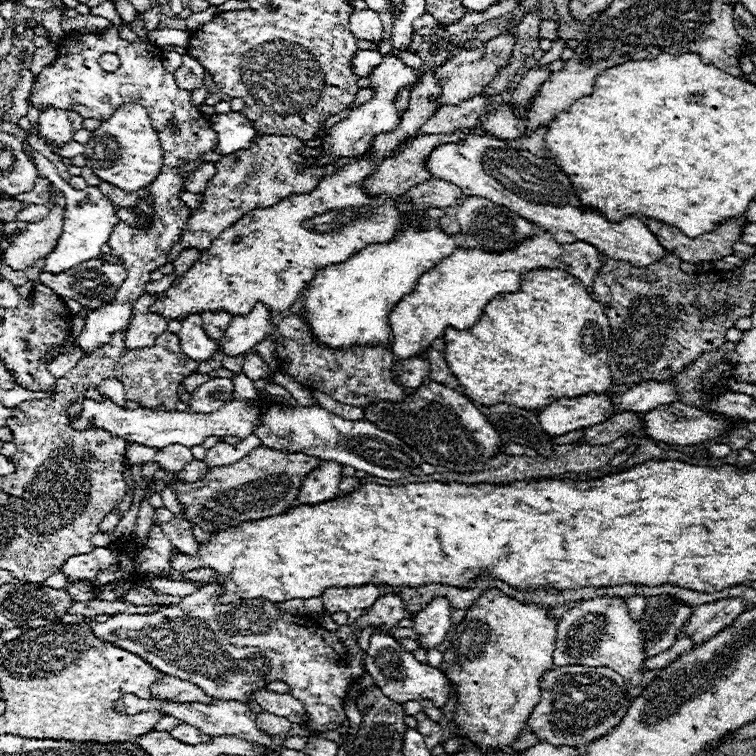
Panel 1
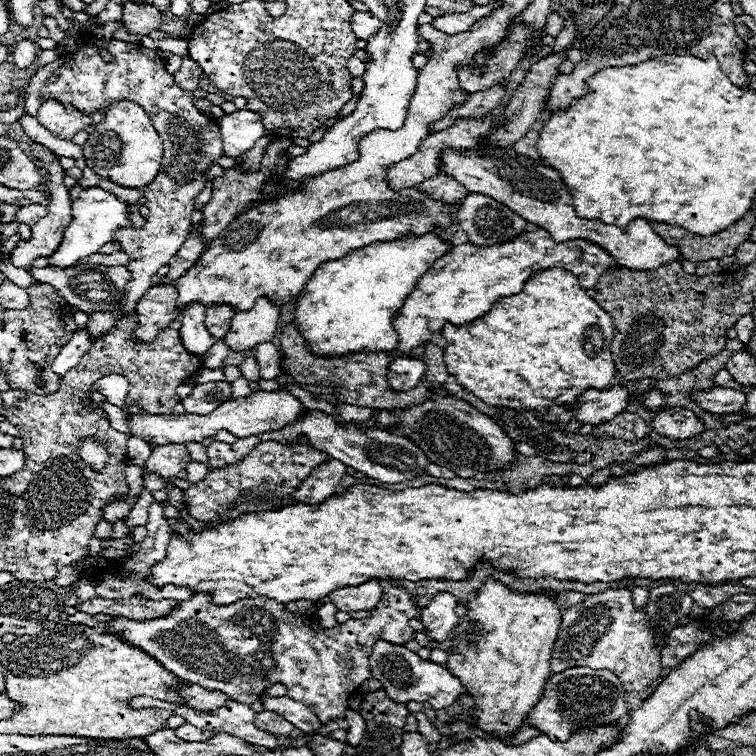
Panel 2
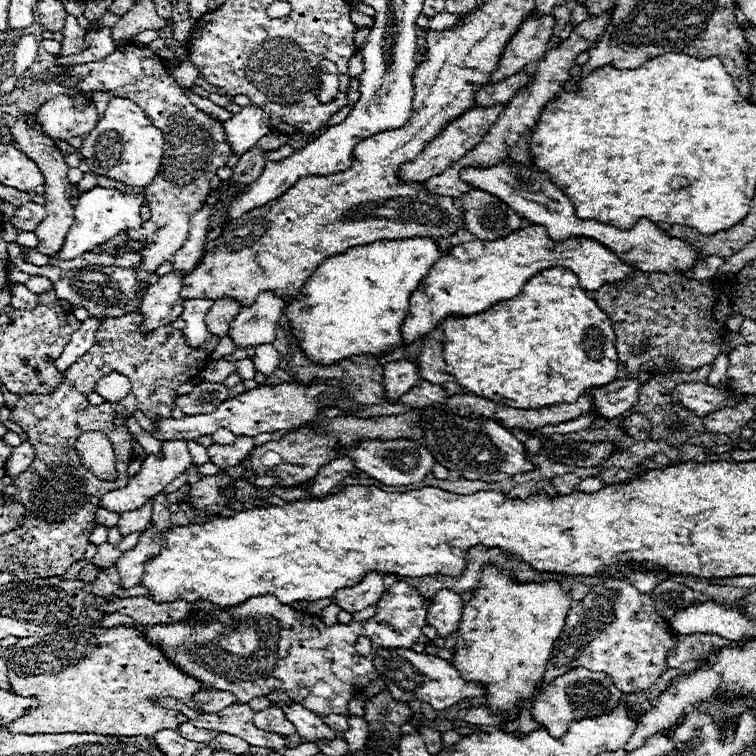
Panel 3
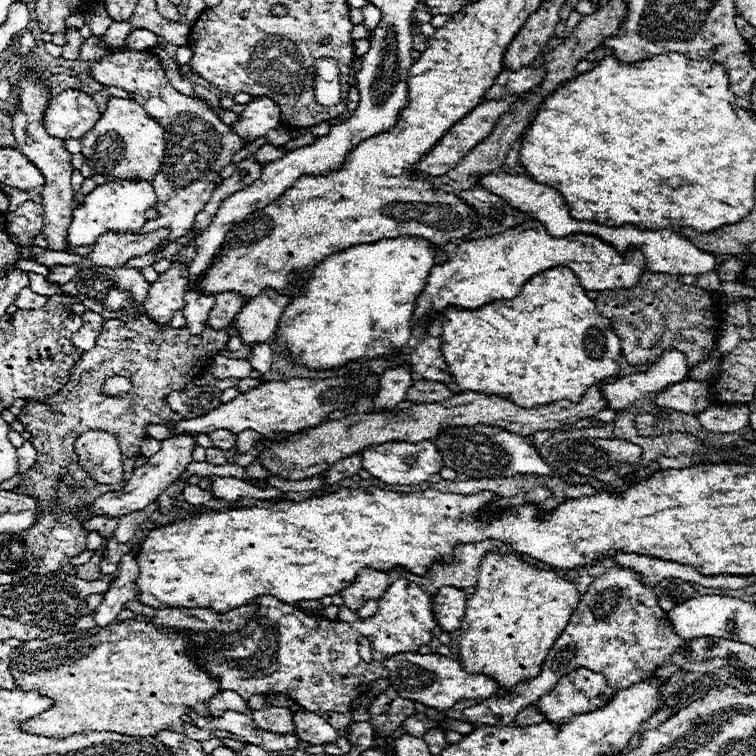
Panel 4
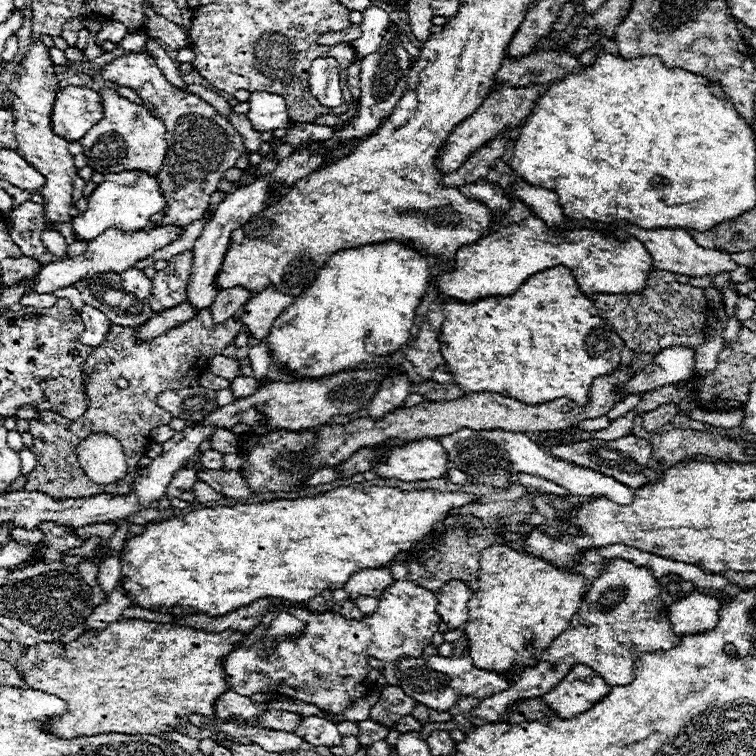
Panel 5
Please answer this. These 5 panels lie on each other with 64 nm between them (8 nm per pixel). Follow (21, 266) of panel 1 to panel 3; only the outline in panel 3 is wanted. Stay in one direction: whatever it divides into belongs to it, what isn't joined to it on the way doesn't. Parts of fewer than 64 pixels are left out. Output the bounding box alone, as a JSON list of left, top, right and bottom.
[12,114,74,256]

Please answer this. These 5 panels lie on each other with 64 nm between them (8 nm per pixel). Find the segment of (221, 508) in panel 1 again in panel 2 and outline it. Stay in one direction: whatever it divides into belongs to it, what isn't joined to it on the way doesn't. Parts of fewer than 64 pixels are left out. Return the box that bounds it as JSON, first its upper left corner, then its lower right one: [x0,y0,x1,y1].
[184,436,328,526]

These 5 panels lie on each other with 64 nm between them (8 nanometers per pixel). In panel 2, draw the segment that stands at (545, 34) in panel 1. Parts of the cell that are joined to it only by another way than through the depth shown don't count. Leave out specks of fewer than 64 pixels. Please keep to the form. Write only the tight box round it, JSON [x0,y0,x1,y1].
[544,12,566,36]

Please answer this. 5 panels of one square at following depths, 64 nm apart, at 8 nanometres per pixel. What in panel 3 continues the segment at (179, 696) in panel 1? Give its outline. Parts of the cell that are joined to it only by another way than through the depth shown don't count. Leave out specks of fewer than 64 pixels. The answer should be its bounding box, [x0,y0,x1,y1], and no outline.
[194,690,238,714]

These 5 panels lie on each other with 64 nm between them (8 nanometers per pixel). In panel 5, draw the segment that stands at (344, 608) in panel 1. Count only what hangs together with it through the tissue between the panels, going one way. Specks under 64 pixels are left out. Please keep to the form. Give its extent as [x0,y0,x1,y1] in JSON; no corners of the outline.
[344,566,392,600]

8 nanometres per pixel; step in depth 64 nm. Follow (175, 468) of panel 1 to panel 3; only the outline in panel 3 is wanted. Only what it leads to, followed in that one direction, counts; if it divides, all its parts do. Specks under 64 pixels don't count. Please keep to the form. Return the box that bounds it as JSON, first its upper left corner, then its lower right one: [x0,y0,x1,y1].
[100,442,192,514]

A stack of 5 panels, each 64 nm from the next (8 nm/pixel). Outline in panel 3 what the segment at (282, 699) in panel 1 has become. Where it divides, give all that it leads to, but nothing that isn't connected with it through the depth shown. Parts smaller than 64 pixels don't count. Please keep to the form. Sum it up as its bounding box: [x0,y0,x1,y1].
[282,704,336,742]

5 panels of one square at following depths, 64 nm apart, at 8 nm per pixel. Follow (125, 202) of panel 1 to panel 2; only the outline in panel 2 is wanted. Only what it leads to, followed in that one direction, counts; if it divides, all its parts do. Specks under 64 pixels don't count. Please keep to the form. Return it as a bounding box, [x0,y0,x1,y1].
[98,178,142,204]

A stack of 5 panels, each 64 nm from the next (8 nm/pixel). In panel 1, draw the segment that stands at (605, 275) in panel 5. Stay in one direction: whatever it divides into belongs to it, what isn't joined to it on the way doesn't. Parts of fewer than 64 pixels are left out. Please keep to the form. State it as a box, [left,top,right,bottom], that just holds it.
[388,232,606,360]

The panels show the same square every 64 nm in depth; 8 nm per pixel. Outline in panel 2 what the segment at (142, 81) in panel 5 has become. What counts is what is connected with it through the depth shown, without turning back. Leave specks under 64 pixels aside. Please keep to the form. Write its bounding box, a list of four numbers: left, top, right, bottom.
[40,40,224,340]

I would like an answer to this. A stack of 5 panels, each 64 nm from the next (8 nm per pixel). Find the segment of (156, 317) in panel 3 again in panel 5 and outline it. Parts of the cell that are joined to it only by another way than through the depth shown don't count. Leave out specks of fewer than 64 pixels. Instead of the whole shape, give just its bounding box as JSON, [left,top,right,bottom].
[150,250,192,312]

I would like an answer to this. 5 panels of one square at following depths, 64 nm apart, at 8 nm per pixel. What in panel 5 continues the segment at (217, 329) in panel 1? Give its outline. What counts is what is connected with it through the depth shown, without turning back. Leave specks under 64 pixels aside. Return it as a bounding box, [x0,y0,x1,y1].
[210,288,252,324]

